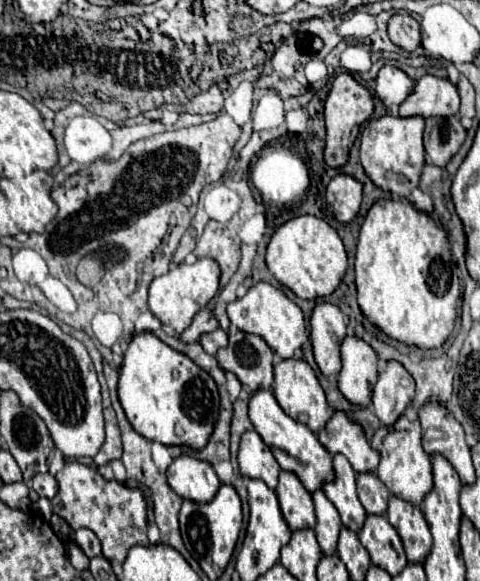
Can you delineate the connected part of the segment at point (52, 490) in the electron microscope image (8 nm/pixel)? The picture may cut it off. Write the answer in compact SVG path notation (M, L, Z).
M44 473L44 475L36 475L36 477L32 479L32 489L34 489L40 497L52 499L52 497L58 493L58 483L56 483L56 479L54 479L50 473Z

